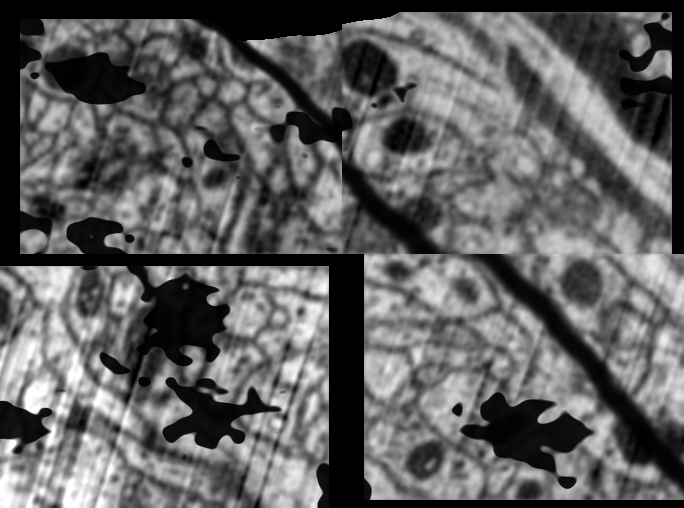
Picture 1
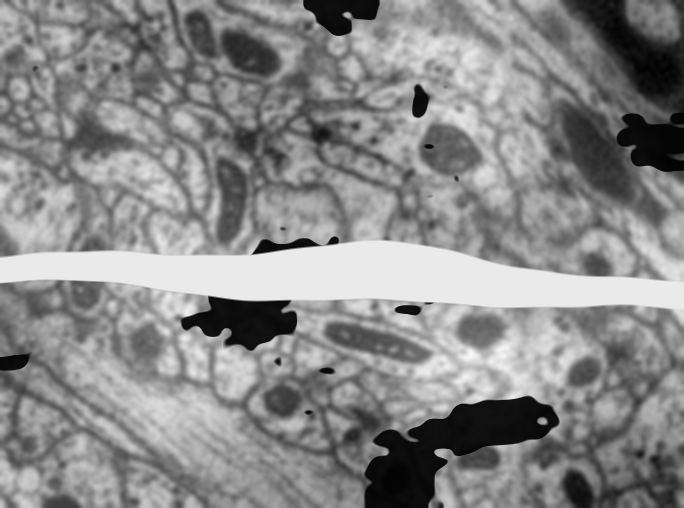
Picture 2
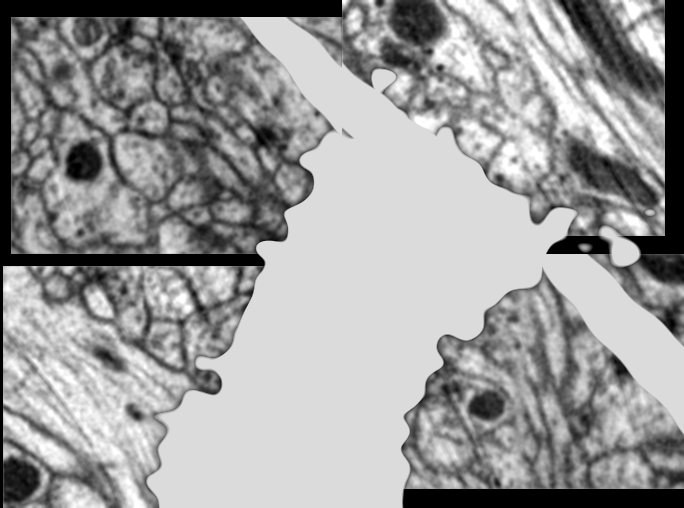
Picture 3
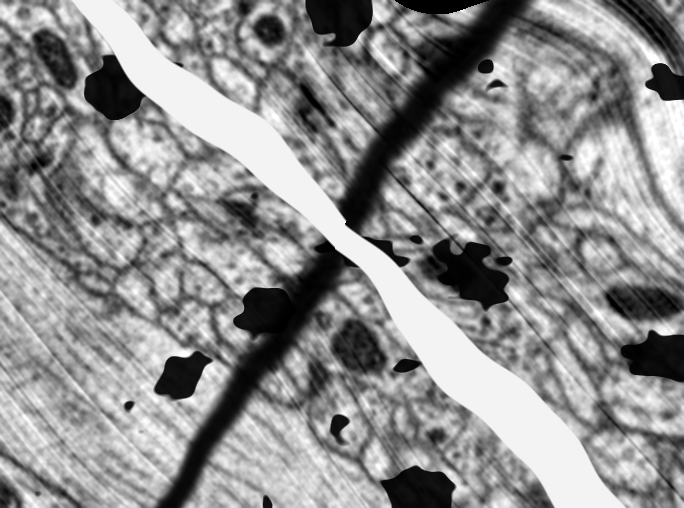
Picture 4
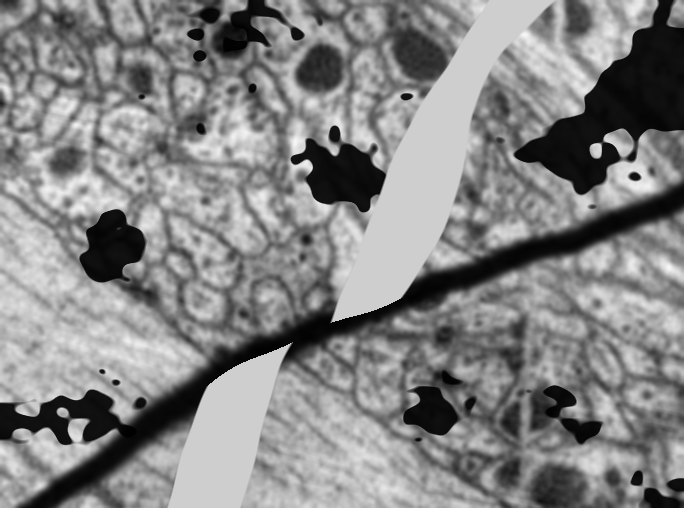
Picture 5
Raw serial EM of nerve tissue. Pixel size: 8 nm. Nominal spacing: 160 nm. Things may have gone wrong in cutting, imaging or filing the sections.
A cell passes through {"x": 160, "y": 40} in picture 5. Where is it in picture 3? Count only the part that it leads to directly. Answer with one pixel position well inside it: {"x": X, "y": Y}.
{"x": 197, "y": 45}

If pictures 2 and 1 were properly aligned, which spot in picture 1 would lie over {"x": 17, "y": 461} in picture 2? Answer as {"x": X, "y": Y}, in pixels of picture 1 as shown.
{"x": 4, "y": 473}

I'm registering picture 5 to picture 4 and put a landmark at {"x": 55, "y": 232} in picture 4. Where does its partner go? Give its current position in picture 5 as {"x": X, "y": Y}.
{"x": 49, "y": 207}

